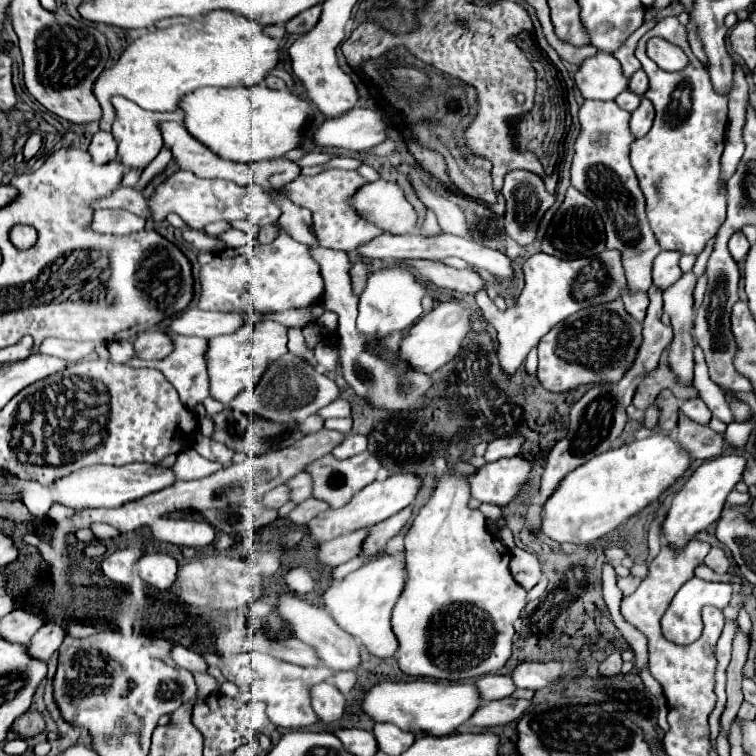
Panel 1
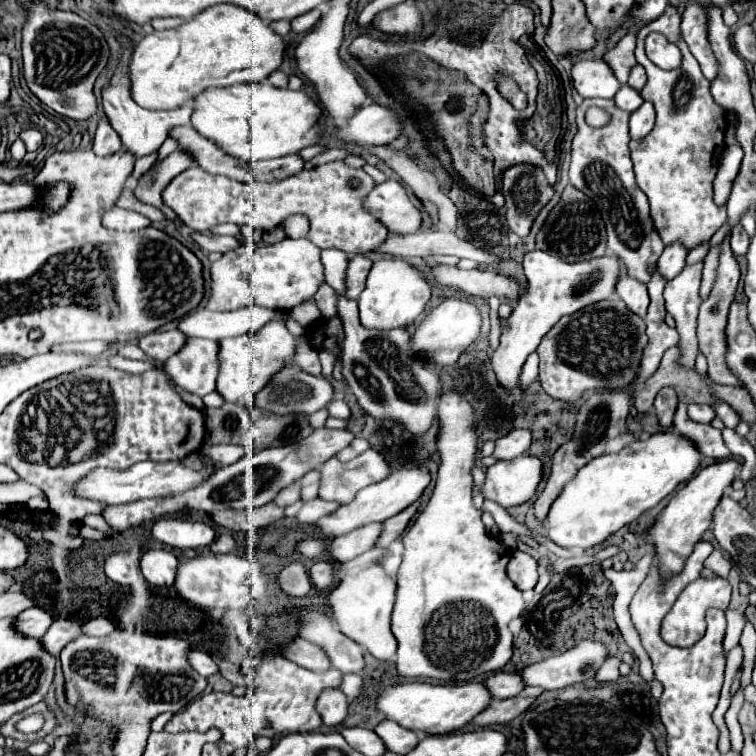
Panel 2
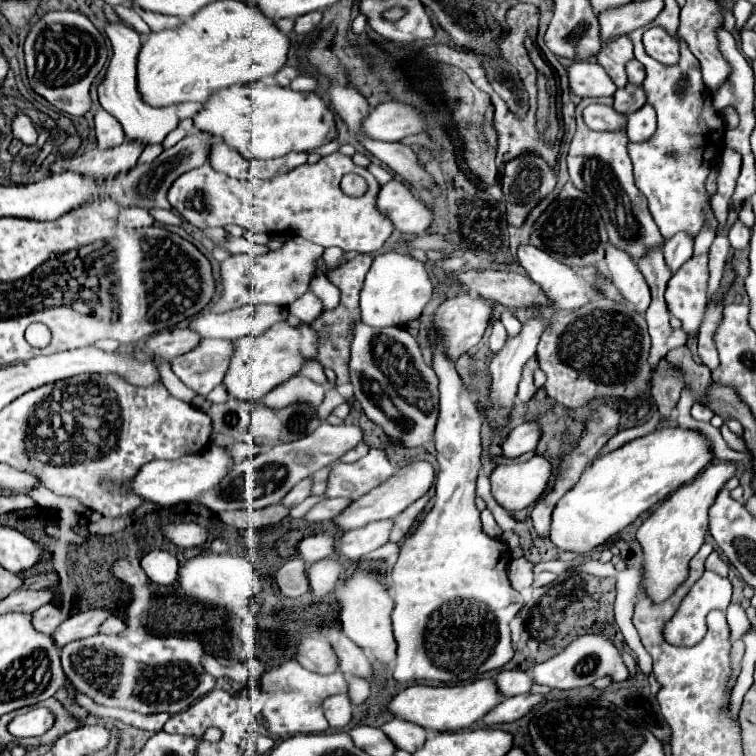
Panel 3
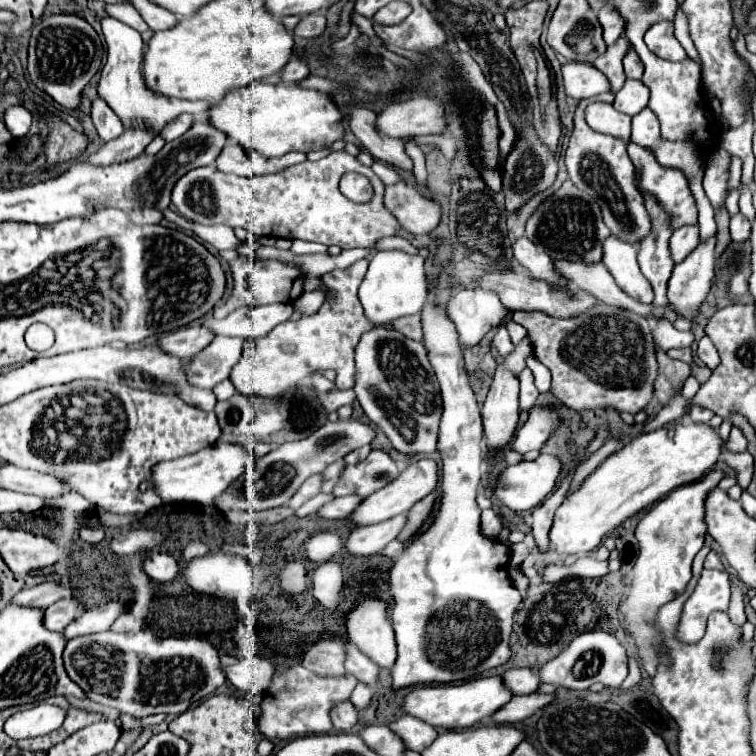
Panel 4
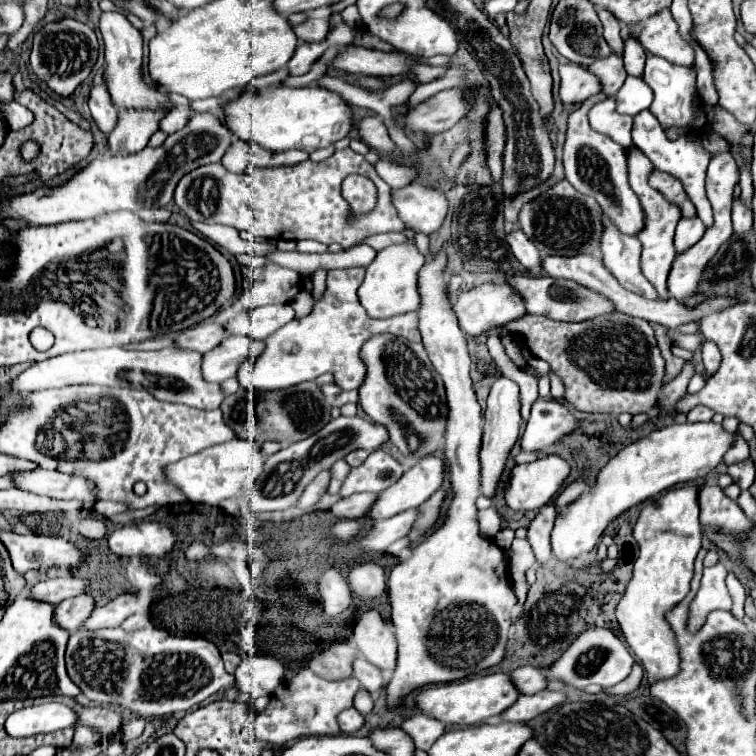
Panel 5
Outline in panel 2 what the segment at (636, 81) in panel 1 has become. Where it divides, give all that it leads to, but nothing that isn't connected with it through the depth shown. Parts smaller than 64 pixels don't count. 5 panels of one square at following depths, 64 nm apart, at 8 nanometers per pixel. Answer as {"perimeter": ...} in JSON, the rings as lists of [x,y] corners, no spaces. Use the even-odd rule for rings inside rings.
{"perimeter":[[[636,64],[632,70],[630,70],[630,80],[628,80],[628,84],[632,86],[632,88],[636,88],[636,90],[642,90],[642,84],[646,82],[646,72],[644,72],[644,68],[640,66],[640,64]]]}

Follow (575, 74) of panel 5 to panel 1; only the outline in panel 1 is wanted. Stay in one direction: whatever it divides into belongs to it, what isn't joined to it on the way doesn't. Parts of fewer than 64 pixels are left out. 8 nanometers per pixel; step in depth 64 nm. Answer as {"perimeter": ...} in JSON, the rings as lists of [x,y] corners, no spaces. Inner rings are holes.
{"perimeter":[[[598,52],[578,66],[576,86],[584,98],[614,100],[620,90],[628,88],[628,80],[620,72],[620,64],[612,54]]]}

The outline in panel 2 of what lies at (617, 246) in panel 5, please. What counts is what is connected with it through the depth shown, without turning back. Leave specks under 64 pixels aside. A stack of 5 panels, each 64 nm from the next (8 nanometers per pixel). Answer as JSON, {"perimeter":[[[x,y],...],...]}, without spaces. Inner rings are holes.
{"perimeter":[[[626,272],[620,274],[618,282],[616,282],[616,294],[628,304],[628,308],[632,312],[636,312],[640,318],[646,316],[646,308],[650,304],[650,298],[648,298],[648,290],[646,290],[646,284],[642,284],[640,280],[628,276]]]}

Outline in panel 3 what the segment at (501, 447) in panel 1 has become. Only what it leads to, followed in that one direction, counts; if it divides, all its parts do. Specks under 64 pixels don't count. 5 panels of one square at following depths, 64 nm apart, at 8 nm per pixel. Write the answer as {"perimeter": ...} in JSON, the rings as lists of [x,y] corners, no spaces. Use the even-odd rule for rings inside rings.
{"perimeter":[[[530,420],[530,422],[520,424],[504,440],[504,444],[502,444],[504,456],[506,458],[516,458],[520,454],[526,454],[526,452],[536,450],[540,436],[542,436],[542,428],[540,428],[540,424],[536,420]]]}

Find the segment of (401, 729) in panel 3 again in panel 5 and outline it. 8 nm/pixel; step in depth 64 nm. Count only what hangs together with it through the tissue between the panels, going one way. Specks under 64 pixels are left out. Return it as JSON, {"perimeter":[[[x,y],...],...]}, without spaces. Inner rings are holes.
{"perimeter":[[[416,714],[408,718],[400,728],[412,736],[418,750],[430,750],[430,746],[446,732],[444,722],[426,714]]]}

